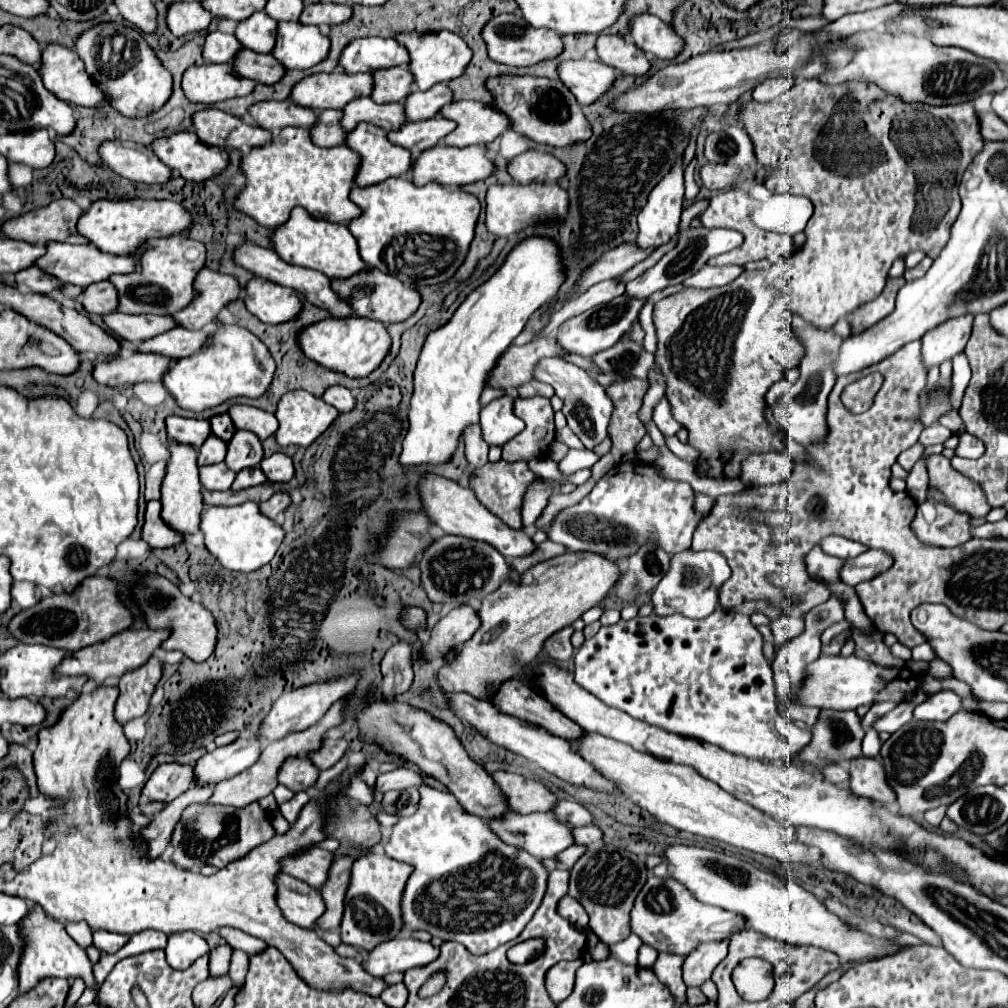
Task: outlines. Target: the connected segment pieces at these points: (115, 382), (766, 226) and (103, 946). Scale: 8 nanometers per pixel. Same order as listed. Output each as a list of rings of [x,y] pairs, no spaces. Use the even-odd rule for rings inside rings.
[[[132,354],[128,358],[116,356],[94,366],[94,380],[112,388],[126,388],[138,382],[160,382],[168,370],[170,358],[160,354]]]
[[[774,194],[760,208],[756,208],[750,218],[762,230],[796,236],[804,230],[806,222],[812,216],[812,210],[812,200],[806,196]]]
[[[94,930],[94,946],[98,950],[104,950],[104,952],[116,952],[120,950],[126,942],[128,942],[130,936],[124,936],[124,934],[112,934],[112,932],[106,932],[106,930]]]

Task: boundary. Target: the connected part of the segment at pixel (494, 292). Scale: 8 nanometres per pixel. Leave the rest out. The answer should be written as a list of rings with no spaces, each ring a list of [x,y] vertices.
[[[528,236],[508,252],[502,266],[484,284],[464,298],[444,326],[426,336],[414,370],[410,428],[402,444],[402,464],[442,464],[450,460],[462,430],[478,422],[478,400],[488,372],[522,332],[530,314],[554,298],[560,282],[564,282],[564,274],[560,274],[556,242],[546,236]]]

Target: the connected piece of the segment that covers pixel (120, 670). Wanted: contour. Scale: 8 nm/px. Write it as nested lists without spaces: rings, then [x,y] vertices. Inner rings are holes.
[[[124,630],[100,644],[92,644],[92,646],[86,646],[86,648],[80,648],[78,652],[72,652],[68,654],[60,666],[56,666],[56,674],[60,676],[86,676],[88,680],[94,680],[98,684],[102,684],[106,678],[110,676],[122,676],[126,674],[128,670],[132,668],[138,668],[142,666],[150,656],[152,652],[160,646],[162,640],[168,638],[168,630]]]

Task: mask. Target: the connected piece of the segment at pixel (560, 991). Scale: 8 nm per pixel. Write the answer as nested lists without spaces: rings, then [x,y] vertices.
[[[564,960],[552,966],[546,974],[546,990],[554,1002],[562,1002],[574,988],[574,972],[582,960]]]

